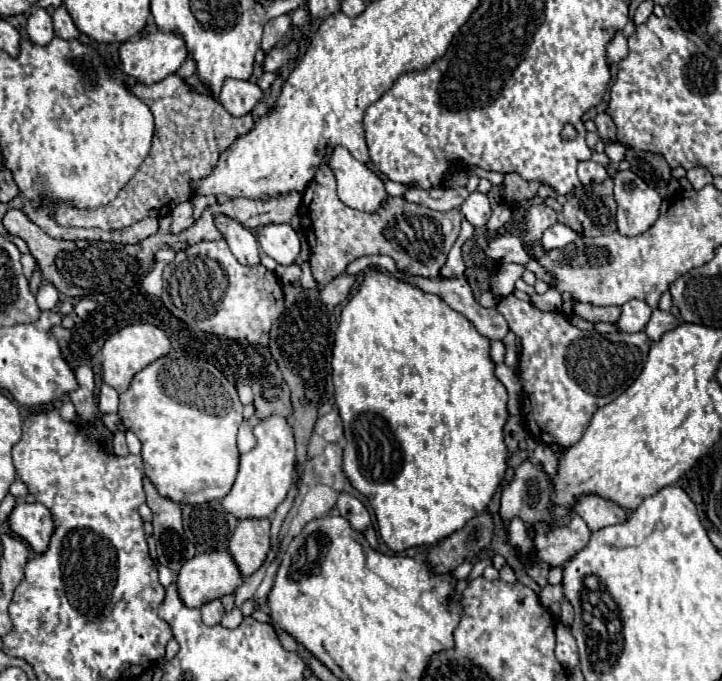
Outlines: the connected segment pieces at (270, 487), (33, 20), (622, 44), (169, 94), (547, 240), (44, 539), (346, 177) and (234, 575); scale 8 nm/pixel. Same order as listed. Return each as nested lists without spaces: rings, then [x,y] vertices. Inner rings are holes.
[[[271,416],[267,420],[261,420],[253,428],[253,434],[257,438],[257,444],[253,450],[241,454],[241,464],[233,488],[225,498],[221,498],[221,506],[239,520],[269,518],[275,512],[275,508],[285,500],[293,484],[295,472],[293,430],[283,416]]]
[[[31,8],[27,18],[27,34],[29,34],[29,40],[41,46],[45,46],[55,36],[51,16],[47,14],[45,8]]]
[[[615,32],[613,40],[607,44],[607,60],[609,60],[609,64],[621,62],[627,54],[629,54],[627,38],[623,36],[623,32]]]
[[[171,74],[151,86],[133,82],[131,90],[139,100],[143,100],[151,108],[155,116],[153,146],[147,158],[143,160],[135,176],[129,180],[129,184],[107,206],[101,206],[99,210],[75,210],[67,204],[59,206],[59,210],[55,212],[55,222],[59,226],[95,226],[103,230],[121,230],[147,216],[159,218],[167,212],[167,208],[189,200],[193,196],[189,182],[211,174],[211,166],[215,166],[219,154],[227,146],[231,146],[235,138],[247,134],[247,130],[251,130],[253,126],[251,112],[241,118],[231,116],[215,98],[211,98],[209,94],[195,92],[177,74]]]
[[[553,224],[549,226],[543,236],[541,236],[541,244],[545,250],[553,250],[553,248],[565,248],[567,244],[571,244],[573,240],[577,238],[577,234],[569,228],[569,226],[563,226],[563,224]]]
[[[19,500],[9,514],[9,526],[21,540],[25,540],[33,548],[33,552],[41,554],[43,550],[47,550],[53,522],[49,510],[43,504],[29,504]]]
[[[341,146],[333,150],[329,166],[337,178],[337,194],[343,204],[363,212],[379,212],[381,204],[387,200],[387,192],[383,180],[373,170],[357,162]]]
[[[211,552],[211,554],[199,554],[199,556],[187,560],[177,574],[175,586],[177,586],[179,598],[185,606],[201,608],[205,602],[211,602],[225,594],[233,594],[241,582],[243,582],[243,578],[231,558],[231,554],[229,552]]]

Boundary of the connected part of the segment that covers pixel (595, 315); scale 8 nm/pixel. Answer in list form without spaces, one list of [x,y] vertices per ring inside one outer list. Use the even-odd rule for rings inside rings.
[[[575,302],[573,312],[589,322],[615,322],[615,318],[619,318],[619,306],[591,306]]]

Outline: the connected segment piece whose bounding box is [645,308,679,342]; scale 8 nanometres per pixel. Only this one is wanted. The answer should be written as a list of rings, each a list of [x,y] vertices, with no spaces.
[[[653,310],[653,314],[651,314],[651,318],[649,318],[649,322],[647,322],[647,326],[645,326],[645,332],[647,332],[647,336],[655,342],[655,340],[659,340],[667,330],[671,330],[671,328],[675,328],[679,324],[679,320],[671,314],[671,312],[665,312],[665,310]]]

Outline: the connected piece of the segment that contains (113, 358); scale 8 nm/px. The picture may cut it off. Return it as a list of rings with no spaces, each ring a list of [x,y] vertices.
[[[131,324],[121,328],[119,332],[111,334],[103,348],[101,348],[101,366],[103,366],[103,382],[109,384],[111,388],[115,388],[117,392],[127,390],[127,386],[131,384],[131,378],[147,364],[155,362],[155,358],[161,358],[163,354],[167,354],[171,350],[171,342],[167,338],[167,334],[153,326],[153,324]]]

